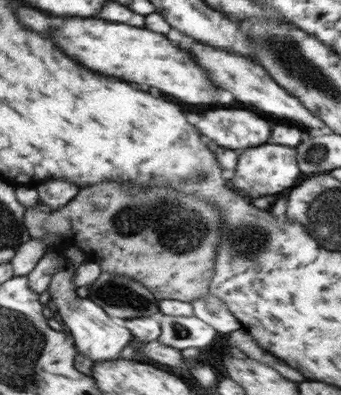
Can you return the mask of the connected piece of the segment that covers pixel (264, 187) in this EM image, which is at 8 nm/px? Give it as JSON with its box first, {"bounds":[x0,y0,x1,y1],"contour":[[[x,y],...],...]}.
{"bounds":[233,145,299,197],"contour":[[[261,145],[253,149],[238,151],[237,167],[233,175],[233,187],[249,197],[263,197],[263,195],[275,195],[283,189],[289,189],[295,185],[299,177],[299,169],[295,163],[295,149],[283,147],[283,145]]]}

